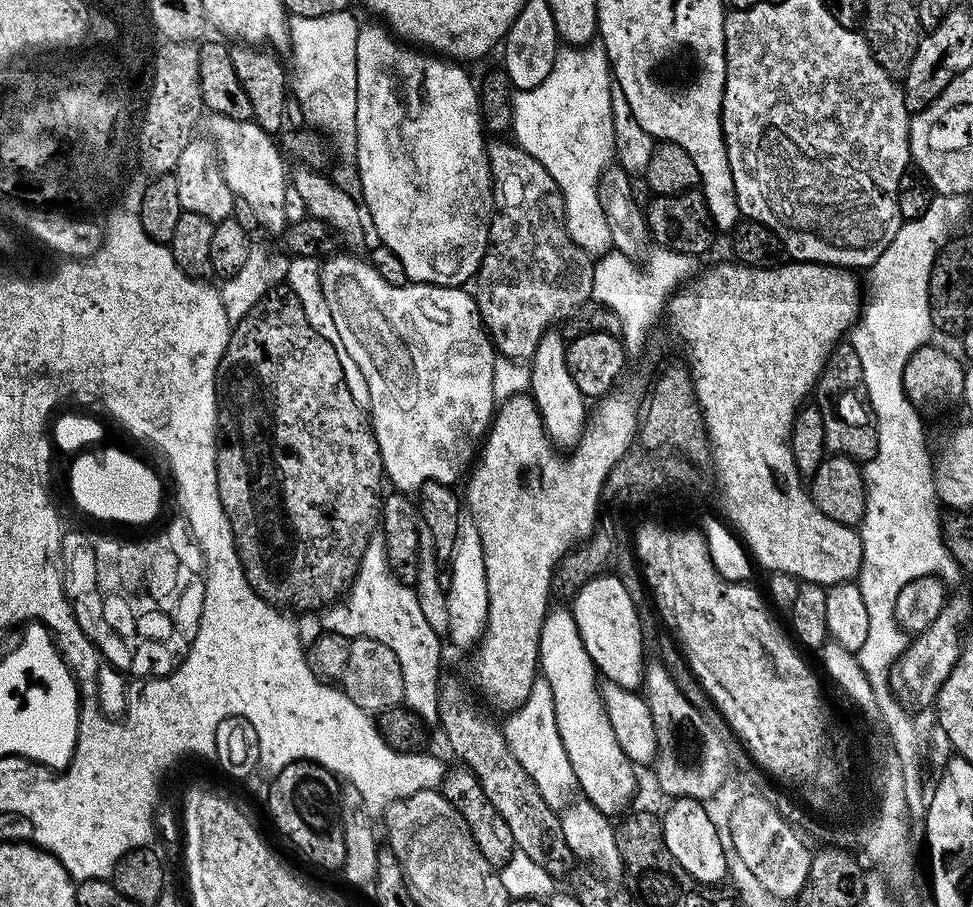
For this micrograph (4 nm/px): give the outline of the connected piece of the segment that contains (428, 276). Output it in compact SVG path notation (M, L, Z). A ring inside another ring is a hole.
M365 23L357 34L355 168L360 182L359 195L367 219L370 224L372 219L380 235L379 243L398 254L411 283L464 288L467 280L469 283L480 270L488 249L488 227L494 211L492 171L482 131L478 88L468 77L464 69L467 67L417 50L399 39L392 40L393 33L380 24Z

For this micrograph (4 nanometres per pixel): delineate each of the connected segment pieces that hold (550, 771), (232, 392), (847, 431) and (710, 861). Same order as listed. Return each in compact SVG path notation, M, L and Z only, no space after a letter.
M543 678L535 679L531 683L526 702L505 720L507 721L503 721L502 731L507 744L511 746L511 752L530 775L534 784L538 786L539 793L542 794L542 798L545 798L547 804L557 810L563 809L571 799L571 792L575 791L576 779L573 766L562 745L561 734L558 732L553 691L550 690L548 681Z
M288 290L285 291L285 296L274 295L276 294L267 294L263 296L261 300L250 309L244 318L234 324L228 338L228 345L224 351L224 356L220 360L220 370L216 374L216 399L218 401L218 407L216 409L216 481L218 482L218 498L226 510L226 518L232 527L234 542L236 543L236 549L238 550L238 558L242 562L242 570L246 574L246 578L250 582L250 586L254 591L268 604L274 604L281 610L292 610L288 608L316 608L315 610L324 610L329 606L335 605L337 601L347 593L348 589L352 587L352 582L356 579L356 575L360 570L362 556L366 554L369 544L373 543L375 536L372 535L374 535L375 532L377 535L378 525L382 520L382 491L380 492L380 483L383 485L386 480L384 474L384 463L380 457L380 447L376 441L376 436L372 433L369 413L365 411L362 404L362 409L360 409L360 404L356 401L355 394L348 389L348 384L344 381L345 361L342 359L337 345L333 343L331 339L328 341L327 338L324 337L326 336L325 333L321 331L319 327L316 327L307 321L306 312L303 310L302 302L295 293Z
M849 343L838 344L828 356L814 389L814 402L823 418L824 446L831 455L848 456L857 462L867 462L876 456L877 428L867 394L857 352Z
M685 796L675 797L669 804L671 805L660 821L670 854L702 886L720 882L724 878L726 880L730 870L730 858L728 860L726 856L728 852L725 841L723 844L718 828L707 810L708 806L703 801Z

